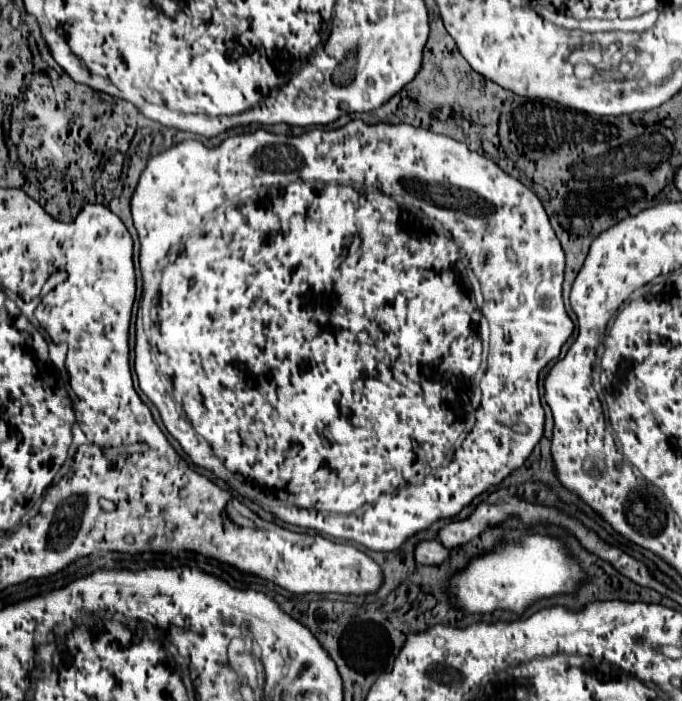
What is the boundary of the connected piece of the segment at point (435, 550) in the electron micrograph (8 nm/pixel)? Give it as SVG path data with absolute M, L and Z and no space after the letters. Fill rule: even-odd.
M421 540L413 550L413 558L417 564L441 564L443 560L447 560L447 554L449 550L437 540Z

